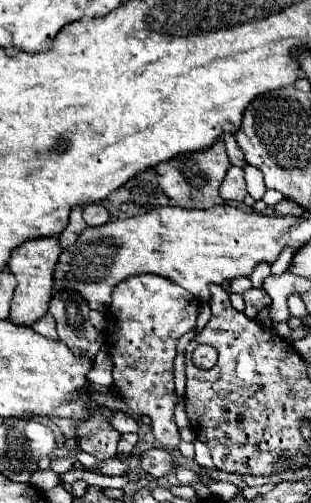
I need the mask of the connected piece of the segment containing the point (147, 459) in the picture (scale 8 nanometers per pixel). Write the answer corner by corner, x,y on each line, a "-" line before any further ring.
152,448
146,454
142,454
140,458
140,468
148,474
152,474
154,478
162,478
166,476
170,470
176,468
176,460
164,450
164,448

